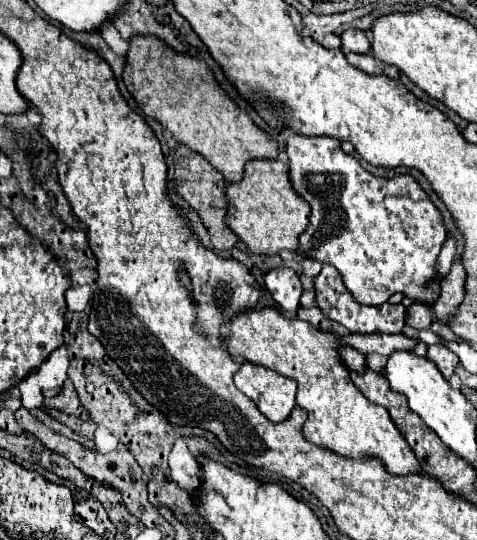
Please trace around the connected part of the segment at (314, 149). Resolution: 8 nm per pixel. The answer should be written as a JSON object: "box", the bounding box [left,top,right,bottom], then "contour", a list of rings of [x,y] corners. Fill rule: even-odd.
{"box":[285,135,447,305],"contour":[[[291,135],[285,149],[289,155],[291,183],[295,191],[311,205],[311,221],[305,233],[299,237],[299,253],[307,255],[309,259],[333,265],[341,273],[345,287],[359,303],[383,305],[397,291],[411,297],[413,301],[437,301],[439,281],[433,281],[433,273],[435,259],[447,239],[447,231],[439,209],[429,201],[419,183],[411,175],[397,175],[393,179],[371,175],[353,155],[343,153],[339,141],[333,137]]]}

